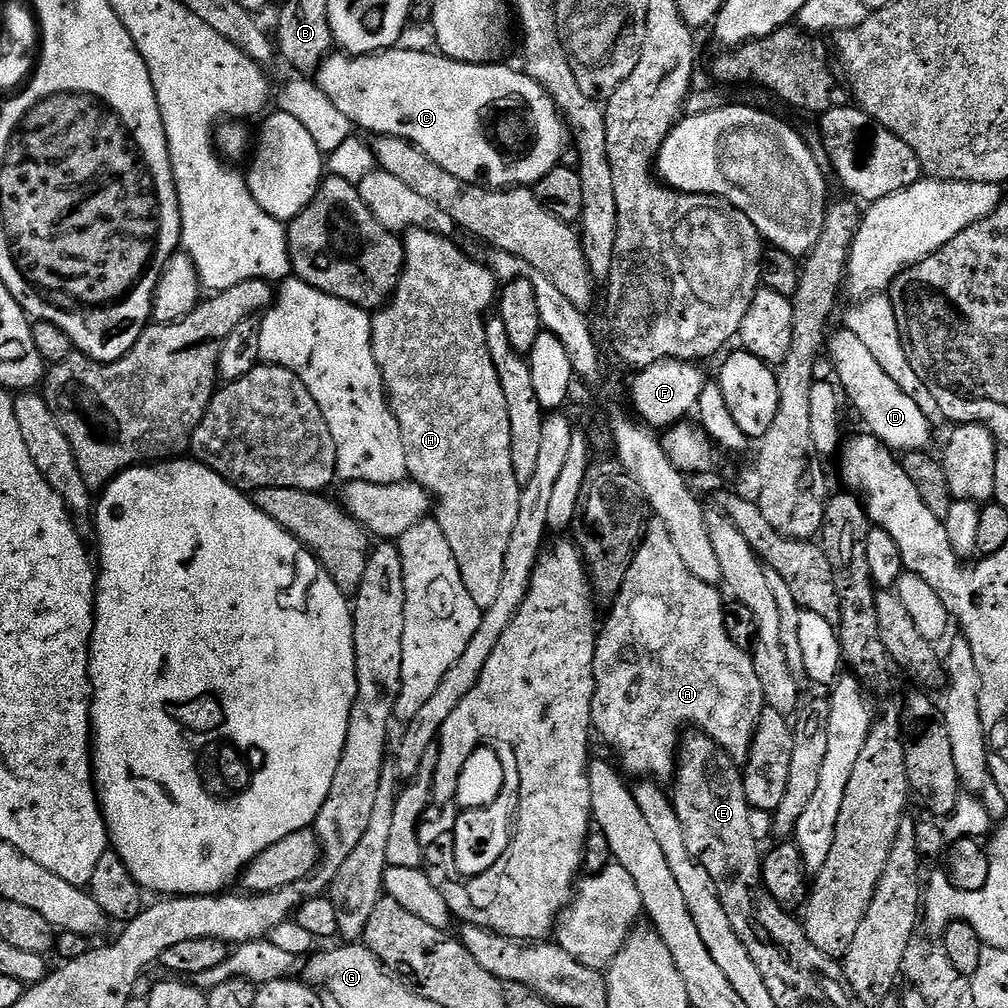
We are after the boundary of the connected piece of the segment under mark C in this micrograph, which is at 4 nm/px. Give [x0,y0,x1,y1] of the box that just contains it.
[314,47,566,190]

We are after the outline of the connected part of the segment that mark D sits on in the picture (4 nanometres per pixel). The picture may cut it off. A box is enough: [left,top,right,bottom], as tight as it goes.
[826,328,933,452]

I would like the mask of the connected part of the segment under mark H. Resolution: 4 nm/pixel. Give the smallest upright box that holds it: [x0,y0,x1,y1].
[372,228,522,608]

